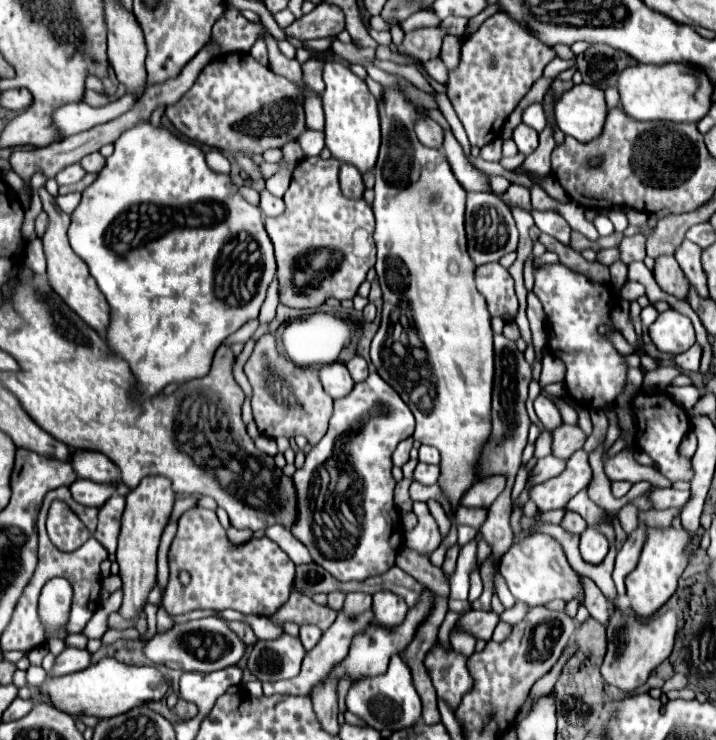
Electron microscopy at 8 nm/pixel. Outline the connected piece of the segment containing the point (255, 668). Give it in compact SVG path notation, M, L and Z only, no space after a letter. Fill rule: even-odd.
M282 634L278 640L258 640L248 654L248 670L260 682L296 678L304 654L300 640L288 634Z

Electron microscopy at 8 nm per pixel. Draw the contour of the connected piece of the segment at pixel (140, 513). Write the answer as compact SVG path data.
M162 476L144 478L142 484L126 496L126 510L122 516L122 532L118 538L118 552L116 552L116 560L120 564L120 578L124 582L122 584L124 604L120 608L120 614L124 618L138 618L138 612L142 610L146 596L156 582L156 552L172 506L174 506L174 492L170 482Z

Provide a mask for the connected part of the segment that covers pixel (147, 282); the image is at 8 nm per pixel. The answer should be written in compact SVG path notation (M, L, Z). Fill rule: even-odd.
M140 120L132 128L124 130L122 136L114 142L114 154L110 158L106 158L106 166L98 172L98 178L82 192L82 202L78 204L78 208L72 214L72 224L70 224L68 236L70 236L72 250L88 264L90 274L94 276L100 292L106 296L106 300L110 304L112 320L110 320L110 328L108 328L108 346L130 364L132 374L138 378L138 384L148 398L154 396L156 392L162 392L162 388L170 382L188 382L188 380L206 376L210 372L210 364L212 364L212 356L214 356L216 348L232 332L242 328L248 320L258 318L260 306L266 298L266 290L276 274L272 242L264 230L264 212L258 206L250 206L242 198L242 194L238 192L238 186L232 182L232 178L228 174L218 174L208 168L200 146L176 138L164 126L154 126L150 120ZM214 276L236 276L236 280L240 280L240 288L236 288L236 300L240 300L240 304L228 304L228 300L224 300L224 296L220 296L220 292L214 290Z

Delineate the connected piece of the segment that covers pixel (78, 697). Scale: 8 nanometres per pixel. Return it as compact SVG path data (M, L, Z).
M104 658L98 664L90 664L86 670L66 674L60 678L46 680L42 684L54 702L54 706L68 714L86 714L98 718L112 718L116 714L124 714L140 704L162 700L168 686L164 674L154 666L128 666L114 658Z

